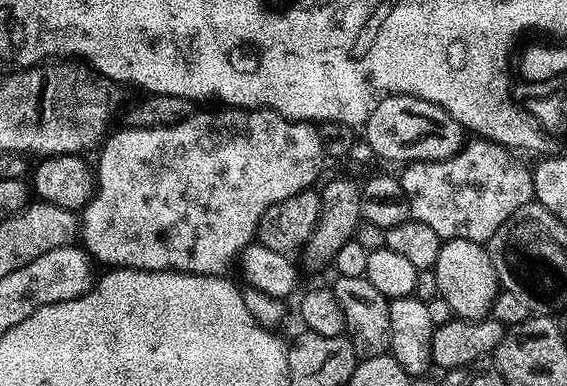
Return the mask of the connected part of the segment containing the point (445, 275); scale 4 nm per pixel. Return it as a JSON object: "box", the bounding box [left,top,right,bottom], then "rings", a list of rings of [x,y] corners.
{"box":[434,239,502,319],"rings":[[[465,239],[441,242],[434,270],[438,277],[439,298],[450,305],[455,318],[486,319],[491,316],[494,301],[502,290],[502,279],[494,269],[494,261],[489,257],[485,244]]]}

